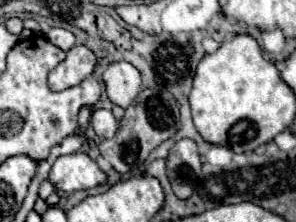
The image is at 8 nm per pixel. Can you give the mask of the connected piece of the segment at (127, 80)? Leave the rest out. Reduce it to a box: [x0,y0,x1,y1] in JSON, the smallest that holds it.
[102,61,142,109]

